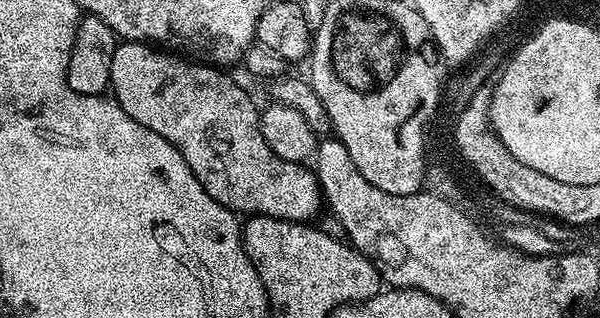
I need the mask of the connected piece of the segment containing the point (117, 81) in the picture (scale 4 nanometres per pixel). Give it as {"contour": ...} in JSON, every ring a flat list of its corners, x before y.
{"contour":[[122,41,112,53,109,90,114,102,132,117,132,121,140,121,140,125,160,133,164,141,178,150,184,161,188,161,192,173,196,173,200,185,204,185,206,192,220,205,246,217,267,215,293,223,313,220,324,207,317,175,306,163,284,161,268,149,258,124,259,104,254,104,249,93,222,71,225,70,191,61,145,41]]}

